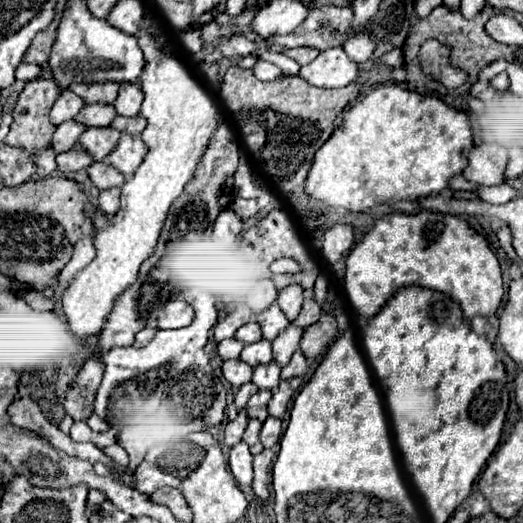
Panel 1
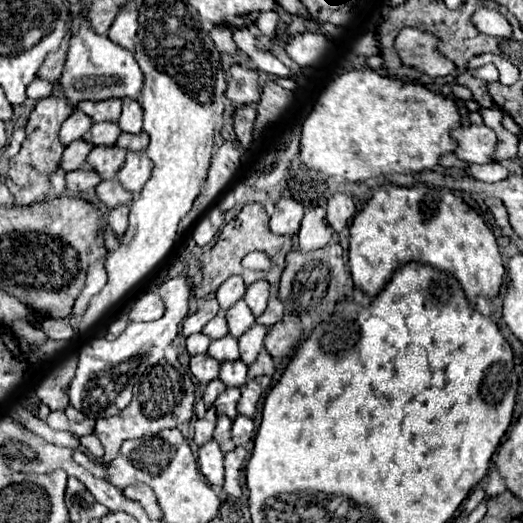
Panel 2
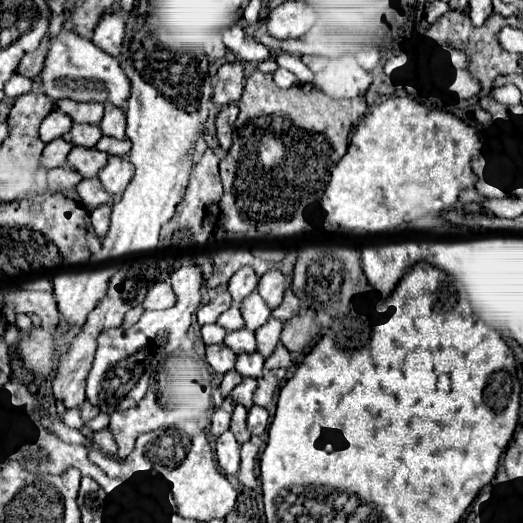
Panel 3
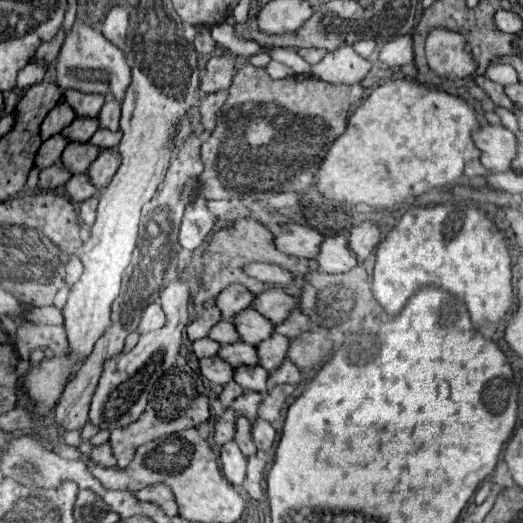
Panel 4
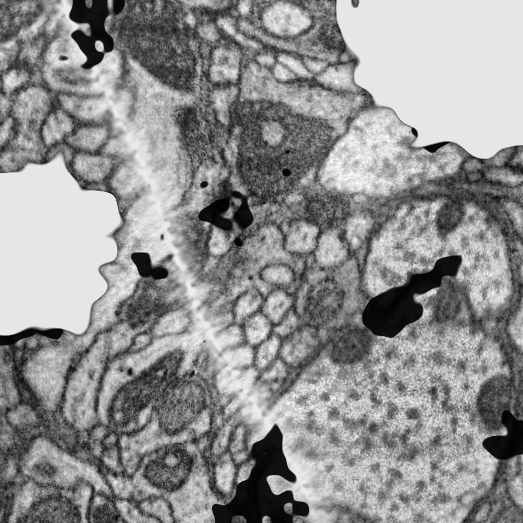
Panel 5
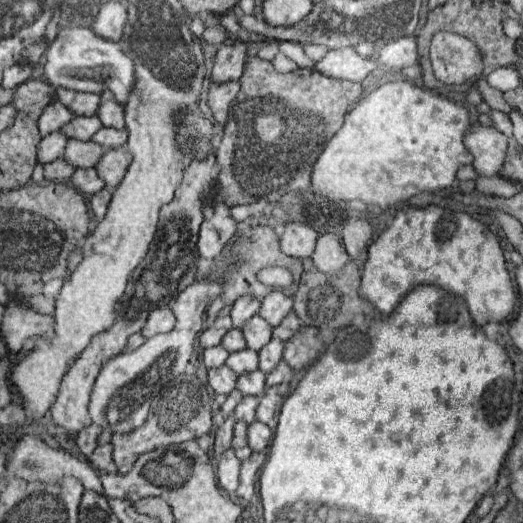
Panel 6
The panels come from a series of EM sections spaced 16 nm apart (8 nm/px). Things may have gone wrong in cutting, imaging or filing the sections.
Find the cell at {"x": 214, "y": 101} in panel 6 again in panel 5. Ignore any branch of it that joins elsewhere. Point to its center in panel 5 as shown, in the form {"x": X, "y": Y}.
{"x": 222, "y": 98}

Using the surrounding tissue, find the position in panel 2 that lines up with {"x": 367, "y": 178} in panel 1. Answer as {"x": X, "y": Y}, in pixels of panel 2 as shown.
{"x": 358, "y": 151}

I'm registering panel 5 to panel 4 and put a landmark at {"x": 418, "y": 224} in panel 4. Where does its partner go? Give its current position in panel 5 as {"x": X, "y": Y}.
{"x": 414, "y": 213}

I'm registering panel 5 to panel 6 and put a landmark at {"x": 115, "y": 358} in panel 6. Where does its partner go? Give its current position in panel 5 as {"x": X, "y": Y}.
{"x": 121, "y": 357}

